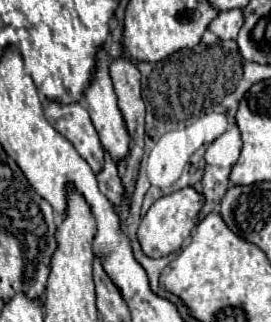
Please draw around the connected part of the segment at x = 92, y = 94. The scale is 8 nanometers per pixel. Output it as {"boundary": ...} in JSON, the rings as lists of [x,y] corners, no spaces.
{"boundary":[[[101,51],[101,63],[97,65],[93,83],[89,91],[85,91],[83,105],[87,107],[91,121],[99,133],[103,149],[111,155],[115,163],[123,161],[129,155],[129,131],[125,127],[125,119],[117,105],[117,95],[113,91],[113,83],[109,77],[109,65],[105,51]]]}

